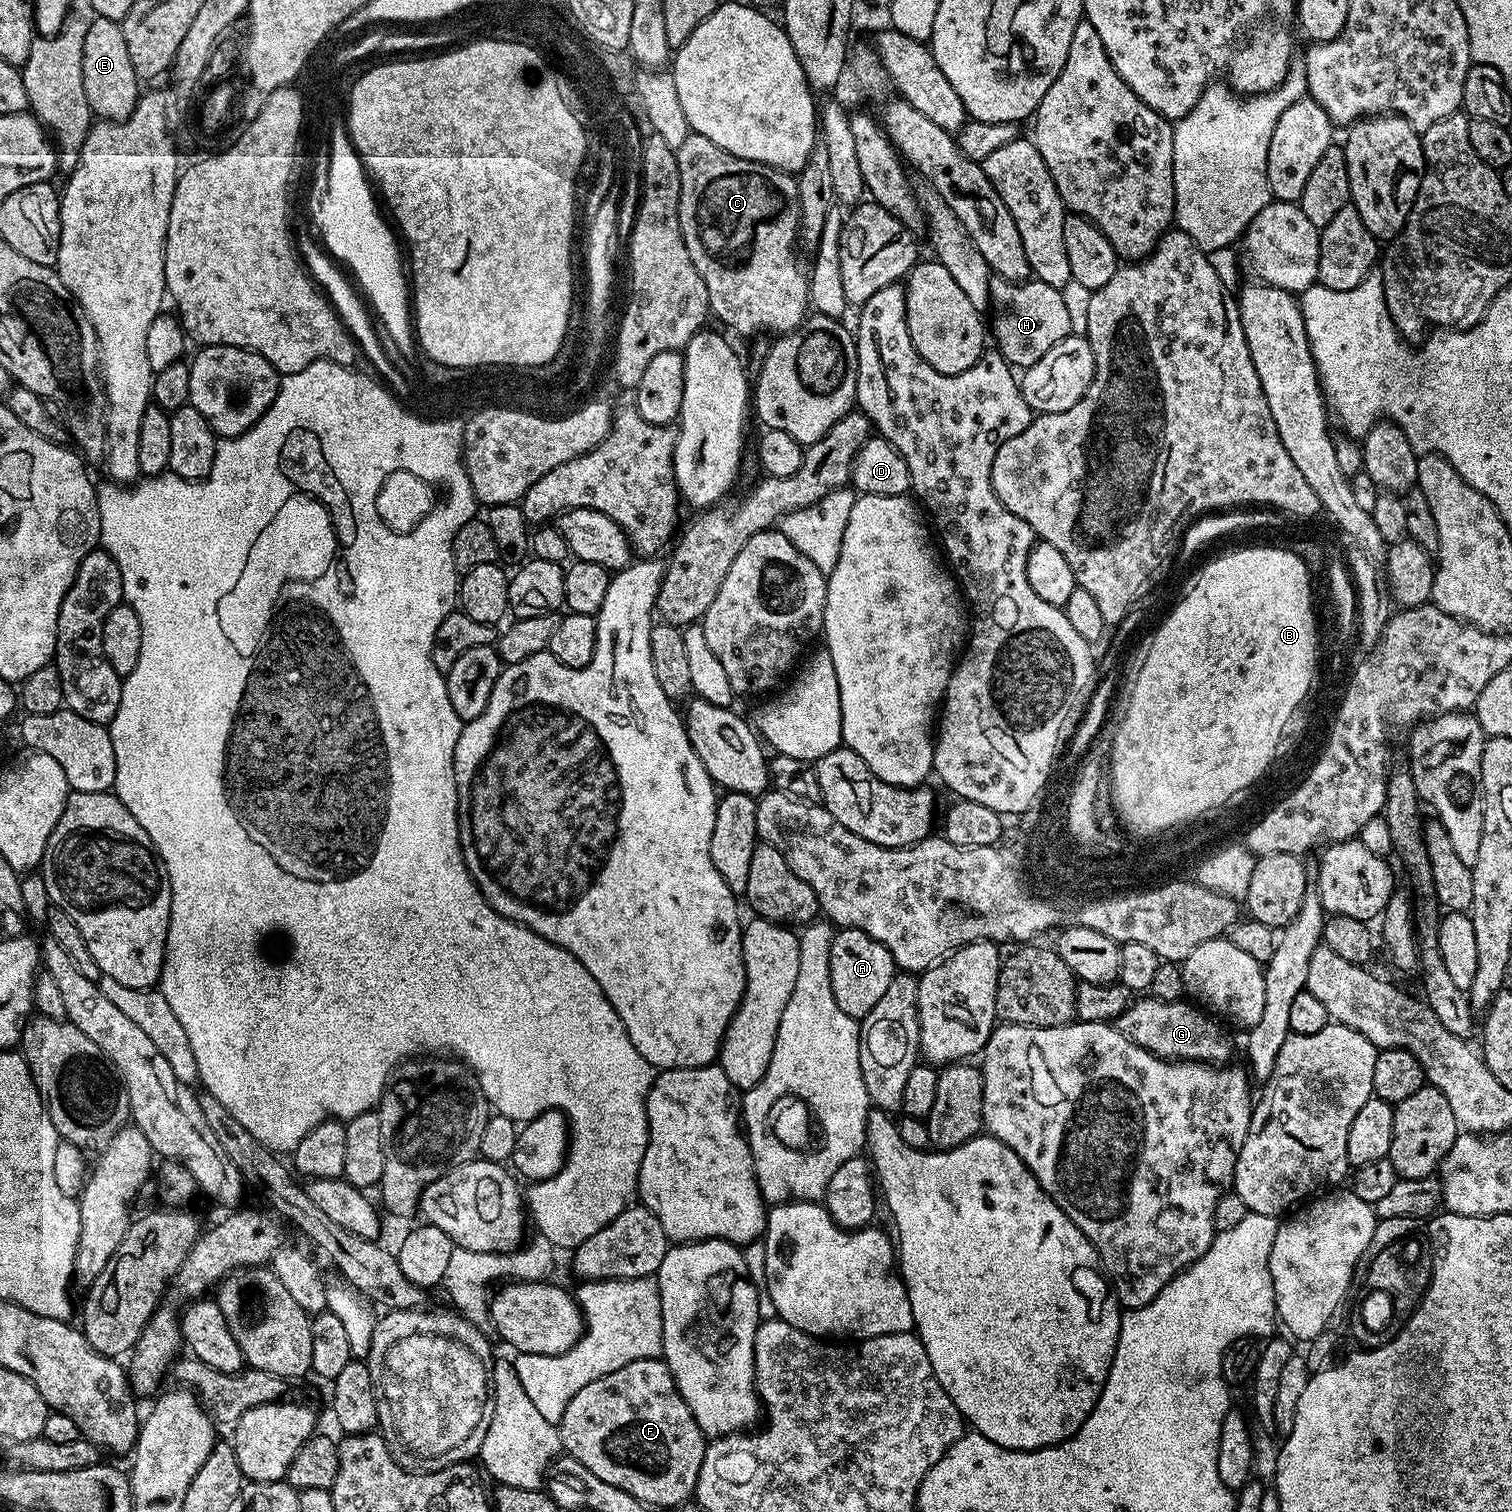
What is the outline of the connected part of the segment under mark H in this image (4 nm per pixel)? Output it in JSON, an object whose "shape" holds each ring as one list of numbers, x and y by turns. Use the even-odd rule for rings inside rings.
{"shape":[[1029,278,1023,282,993,279,990,286,990,336,996,339,995,351,1017,369,1028,369,1052,346,1071,333,1069,313,1061,289],[992,316,992,320,991,320]]}

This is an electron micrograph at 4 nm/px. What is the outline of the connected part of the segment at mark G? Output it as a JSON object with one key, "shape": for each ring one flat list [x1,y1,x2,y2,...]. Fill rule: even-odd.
{"shape":[[1133,999,1128,1008,1114,1020,1114,1027,1123,1036,1130,1038,1130,1042,1161,1056,1163,1060,1198,1060,1213,1066,1224,1066,1231,1061,1228,1059,1232,1056,1232,1044,1207,1011,1199,1007,1190,1008,1183,999,1147,999]]}

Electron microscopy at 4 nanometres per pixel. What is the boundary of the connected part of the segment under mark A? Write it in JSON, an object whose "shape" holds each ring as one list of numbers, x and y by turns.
{"shape":[[840,928,832,937,830,946,830,986,834,990,834,1002,838,1002,842,1014,850,1014,863,1018,874,1010,878,998,886,994,886,986,890,986,898,969,890,950,882,946,870,934,857,928]]}

